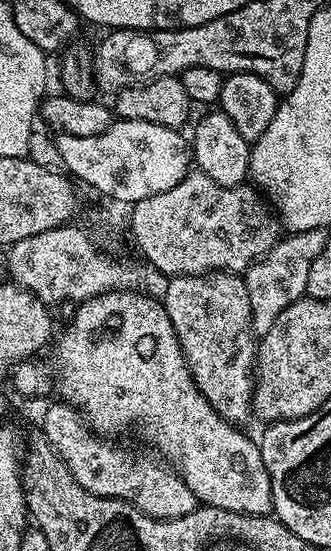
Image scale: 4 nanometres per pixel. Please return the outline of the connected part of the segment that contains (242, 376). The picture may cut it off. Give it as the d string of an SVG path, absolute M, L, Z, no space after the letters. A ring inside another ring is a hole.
M213 271L210 273L187 273L181 277L173 277L167 282L162 300L166 315L170 315L170 323L174 327L174 335L178 335L178 343L182 347L182 355L192 372L194 383L202 395L231 423L244 423L247 417L253 416L252 390L254 388L254 366L256 363L257 334L252 331L252 312L250 311L250 295L248 285L238 273Z

